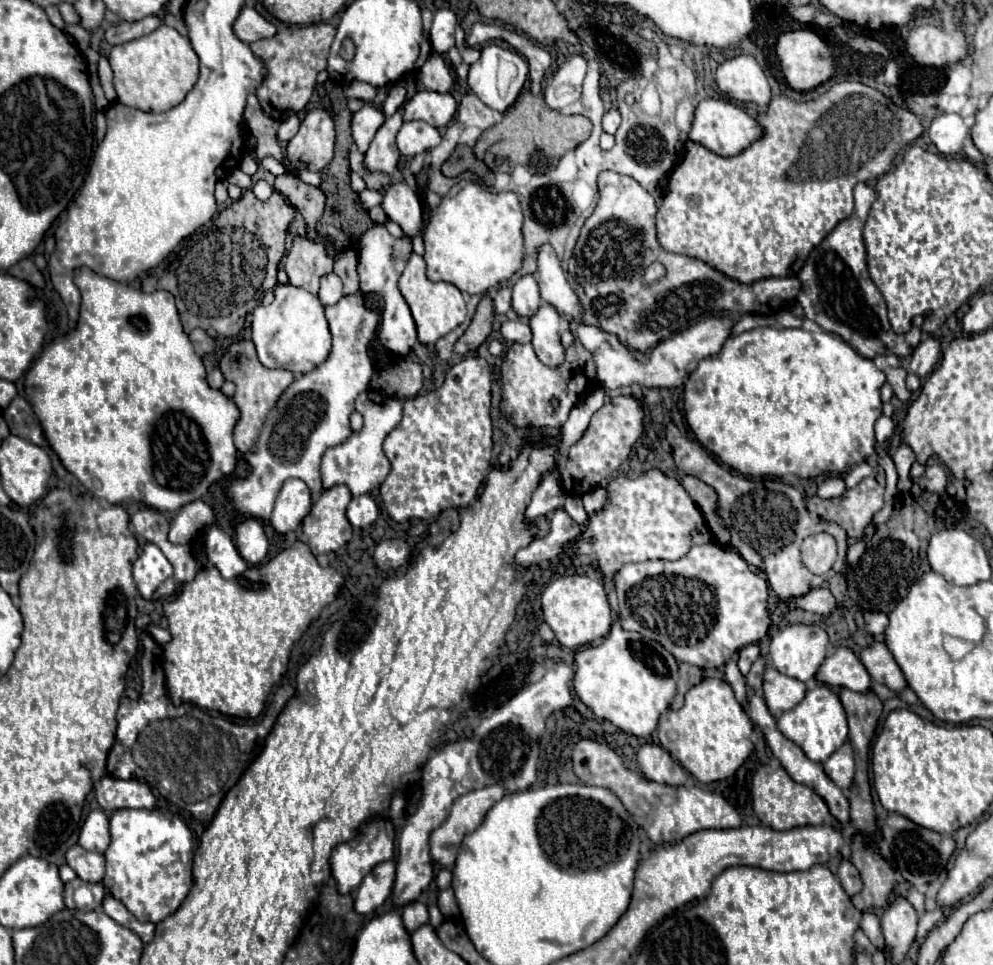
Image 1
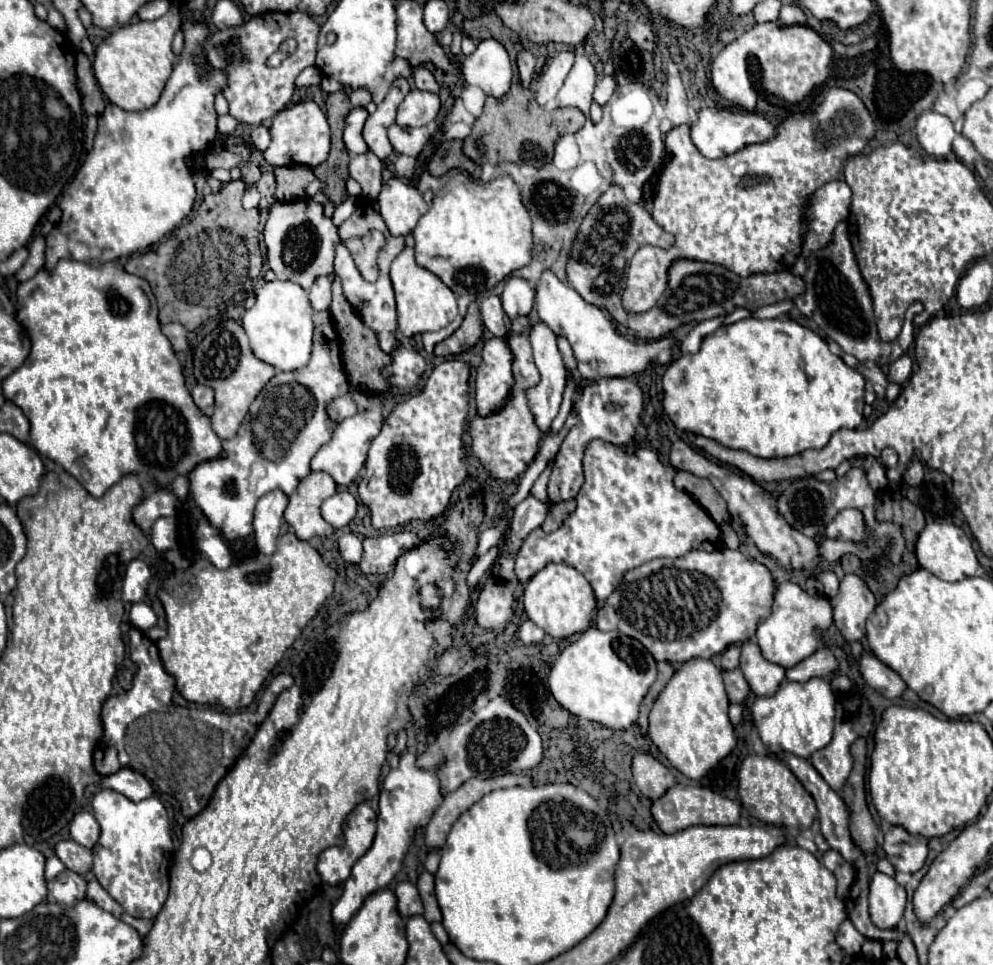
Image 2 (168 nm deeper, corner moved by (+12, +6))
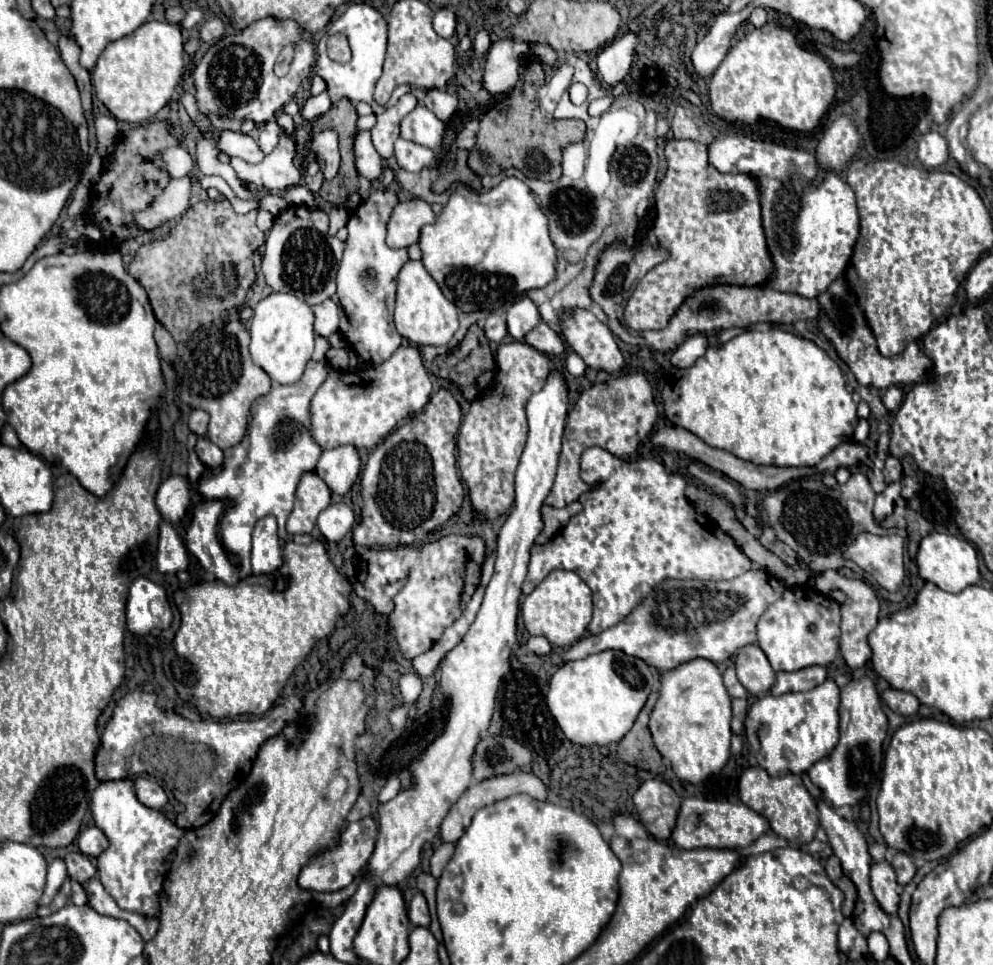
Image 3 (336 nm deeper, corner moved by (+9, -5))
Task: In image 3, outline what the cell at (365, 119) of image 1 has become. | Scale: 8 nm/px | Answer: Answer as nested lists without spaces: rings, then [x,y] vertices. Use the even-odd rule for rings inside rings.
[[[357,131],[355,133],[353,151],[355,151],[355,165],[357,165],[359,175],[363,175],[363,177],[367,177],[371,181],[381,177],[383,163],[381,163],[379,153],[373,149],[369,131]]]

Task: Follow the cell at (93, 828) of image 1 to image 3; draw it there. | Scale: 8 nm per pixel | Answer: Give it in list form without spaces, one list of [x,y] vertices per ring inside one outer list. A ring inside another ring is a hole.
[[[85,827],[79,837],[77,837],[77,843],[79,843],[79,849],[81,853],[89,855],[89,857],[97,857],[101,851],[105,851],[109,847],[109,841],[107,837],[103,835],[103,831],[99,827]]]

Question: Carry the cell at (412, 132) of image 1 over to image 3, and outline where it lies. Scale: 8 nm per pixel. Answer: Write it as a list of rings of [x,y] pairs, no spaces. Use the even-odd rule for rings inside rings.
[[[399,137],[395,141],[395,159],[399,167],[415,173],[415,171],[421,171],[423,167],[429,167],[429,163],[433,161],[433,151],[429,147],[423,147],[419,143]]]

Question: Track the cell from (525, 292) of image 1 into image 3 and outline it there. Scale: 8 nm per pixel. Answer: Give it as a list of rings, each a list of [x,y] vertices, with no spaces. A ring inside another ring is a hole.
[[[521,297],[507,311],[507,329],[513,335],[513,339],[521,341],[525,333],[529,333],[529,329],[537,327],[539,323],[541,323],[539,309],[529,297]]]

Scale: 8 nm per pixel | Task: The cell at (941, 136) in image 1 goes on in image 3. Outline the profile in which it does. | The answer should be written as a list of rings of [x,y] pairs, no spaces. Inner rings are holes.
[[[929,131],[919,139],[917,157],[923,167],[939,167],[949,159],[949,143],[939,131]]]

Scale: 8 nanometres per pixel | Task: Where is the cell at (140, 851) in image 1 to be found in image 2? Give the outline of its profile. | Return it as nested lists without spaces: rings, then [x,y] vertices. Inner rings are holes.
[[[102,788],[94,800],[94,818],[102,834],[94,852],[94,876],[102,888],[132,916],[154,920],[168,896],[168,868],[172,862],[174,840],[164,804],[158,798],[132,802],[124,794]]]

